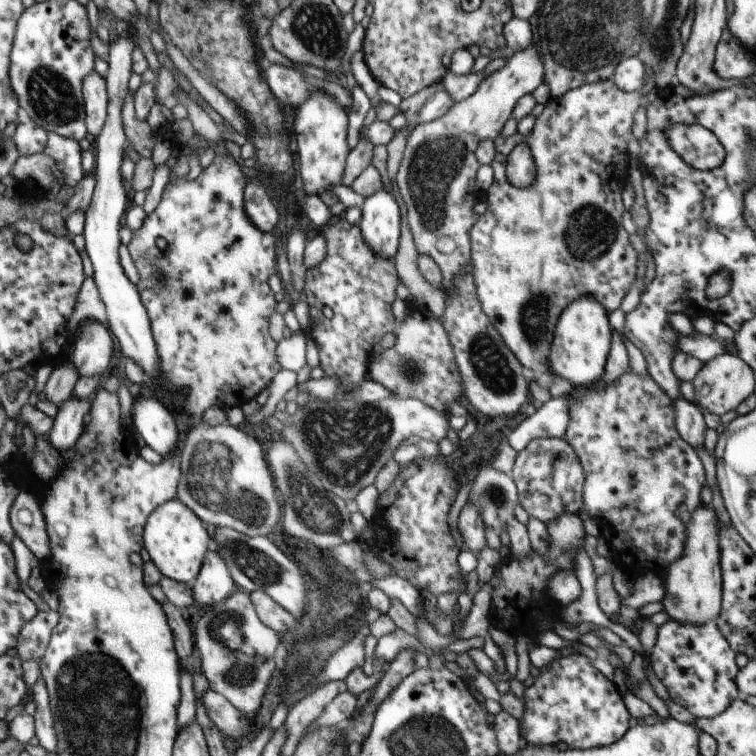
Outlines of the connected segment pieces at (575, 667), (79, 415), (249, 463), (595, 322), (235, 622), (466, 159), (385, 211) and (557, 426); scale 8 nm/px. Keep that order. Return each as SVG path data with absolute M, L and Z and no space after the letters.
M570 654L540 668L540 676L524 692L524 716L519 720L520 737L528 746L556 746L564 742L569 749L606 747L629 730L631 715L625 708L617 686L601 674L586 656Z
M71 396L70 400L64 402L58 409L48 438L50 444L62 452L74 448L74 444L78 442L85 426L84 415L91 412L91 404L89 400Z
M203 419L184 435L184 444L179 449L182 476L177 498L197 513L208 525L215 528L228 527L248 536L266 537L279 526L282 518L282 501L274 482L273 474L264 458L262 446L246 427L232 426L229 423L210 426Z
M591 297L572 302L560 314L555 336L549 351L549 370L572 383L573 387L588 387L605 372L614 329L609 324L606 310Z
M238 589L225 602L209 607L192 632L209 689L224 696L242 714L257 712L275 670L274 653L281 635L258 619L249 594Z
M529 45L526 49L513 52L509 61L500 70L487 76L471 96L456 103L454 108L450 108L450 112L446 112L438 120L416 125L412 134L408 136L395 182L408 210L406 212L408 224L417 253L430 256L441 270L442 282L439 288L442 289L444 297L448 296L448 292L452 290L454 278L458 278L458 274L464 274L465 266L471 262L469 233L480 216L473 212L473 207L477 202L474 192L478 190L475 185L476 175L481 166L474 152L481 141L495 140L501 134L518 100L531 94L540 84L543 84L543 65L538 52L532 45Z
M382 189L368 196L364 199L364 204L361 206L362 220L360 220L359 228L362 232L362 236L366 246L378 254L380 258L386 258L386 260L394 260L396 254L398 254L398 246L400 246L400 208L396 199L392 194Z
M568 395L551 399L542 404L532 416L512 430L510 444L518 453L536 438L565 436L570 421L571 400Z

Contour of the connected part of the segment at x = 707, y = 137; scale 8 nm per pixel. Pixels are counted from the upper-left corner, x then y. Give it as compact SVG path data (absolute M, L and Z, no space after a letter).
M667 125L665 140L675 155L694 169L710 171L723 164L725 149L720 140L701 125Z

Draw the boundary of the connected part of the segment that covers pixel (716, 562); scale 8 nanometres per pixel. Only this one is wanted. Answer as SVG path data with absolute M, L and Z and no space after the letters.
M704 503L694 510L686 526L682 555L666 567L664 611L680 623L705 625L715 622L721 614L723 579L719 548L719 524L713 508Z

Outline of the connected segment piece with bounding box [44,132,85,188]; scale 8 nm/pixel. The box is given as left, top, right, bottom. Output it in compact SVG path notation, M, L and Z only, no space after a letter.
M47 132L44 154L55 160L64 176L64 184L74 188L85 175L81 165L80 144L73 138L63 137L54 132Z

